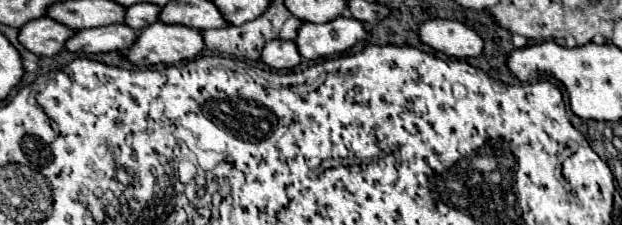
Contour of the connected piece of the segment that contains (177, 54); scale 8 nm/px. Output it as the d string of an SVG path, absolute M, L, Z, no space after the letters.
M158 22L142 30L128 50L128 60L136 66L176 64L198 56L204 48L202 32L182 24Z

